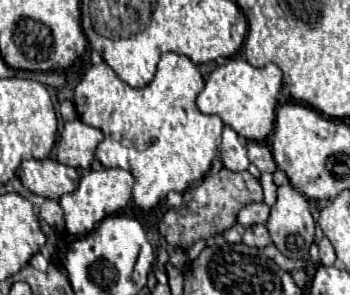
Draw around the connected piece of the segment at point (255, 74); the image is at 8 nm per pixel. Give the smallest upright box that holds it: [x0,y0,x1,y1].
[198,58,282,140]

